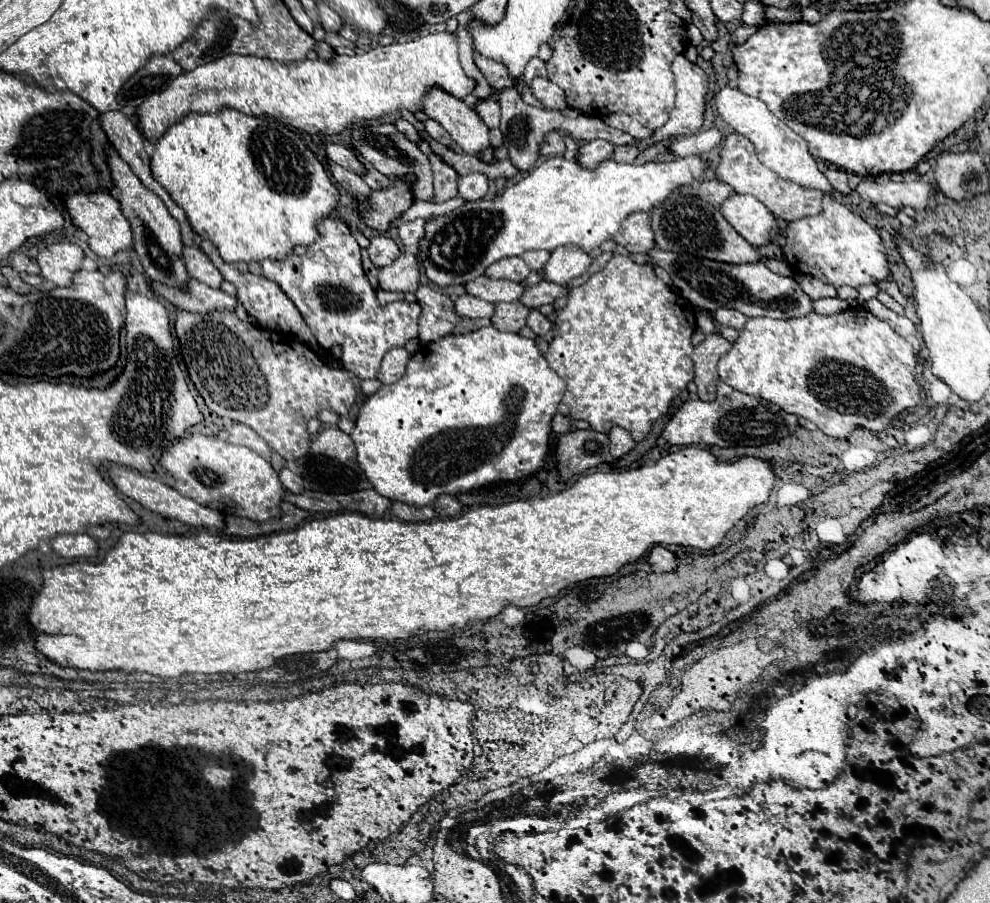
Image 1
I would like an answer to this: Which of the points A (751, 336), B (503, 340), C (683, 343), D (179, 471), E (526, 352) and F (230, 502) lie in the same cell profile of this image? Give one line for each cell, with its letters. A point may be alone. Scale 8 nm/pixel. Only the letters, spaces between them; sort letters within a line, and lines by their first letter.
A
B E
C
D F

